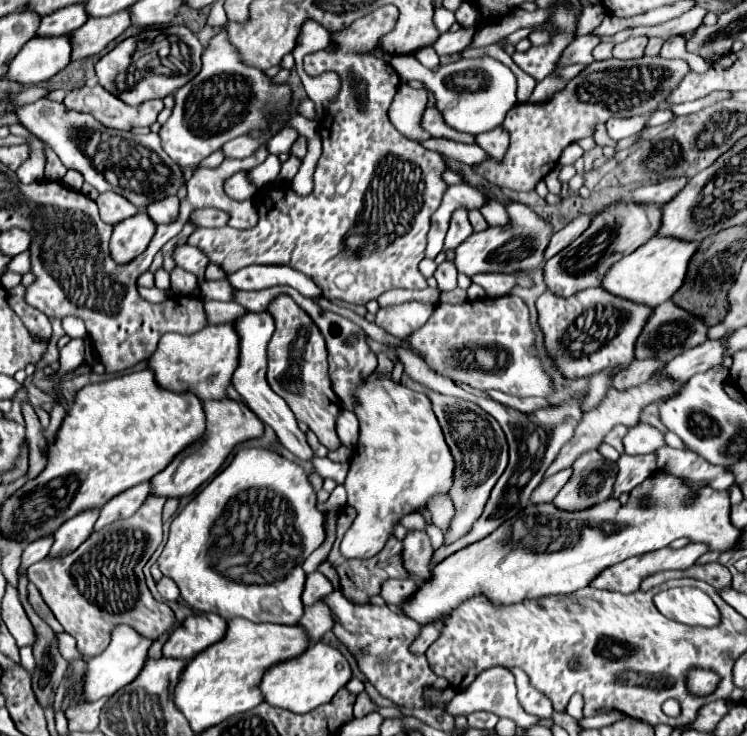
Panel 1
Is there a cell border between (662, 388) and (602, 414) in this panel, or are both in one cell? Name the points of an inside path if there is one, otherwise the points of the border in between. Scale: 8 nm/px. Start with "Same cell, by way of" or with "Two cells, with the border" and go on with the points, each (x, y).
Same cell, by way of (632, 401)

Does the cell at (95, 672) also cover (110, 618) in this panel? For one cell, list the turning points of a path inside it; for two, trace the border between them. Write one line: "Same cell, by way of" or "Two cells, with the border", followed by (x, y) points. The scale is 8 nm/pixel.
Two cells, with the border (87, 661), (101, 654), (108, 647), (111, 633), (121, 625), (131, 626), (131, 629), (137, 630), (142, 638), (153, 641)

